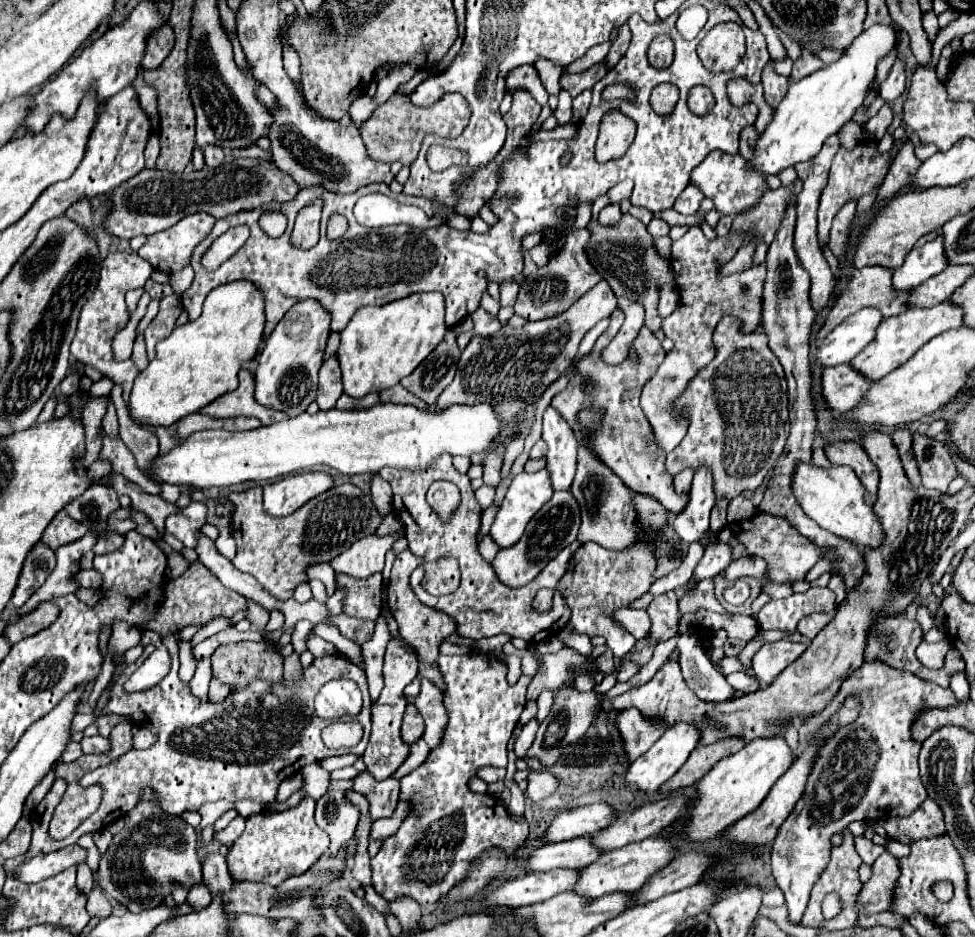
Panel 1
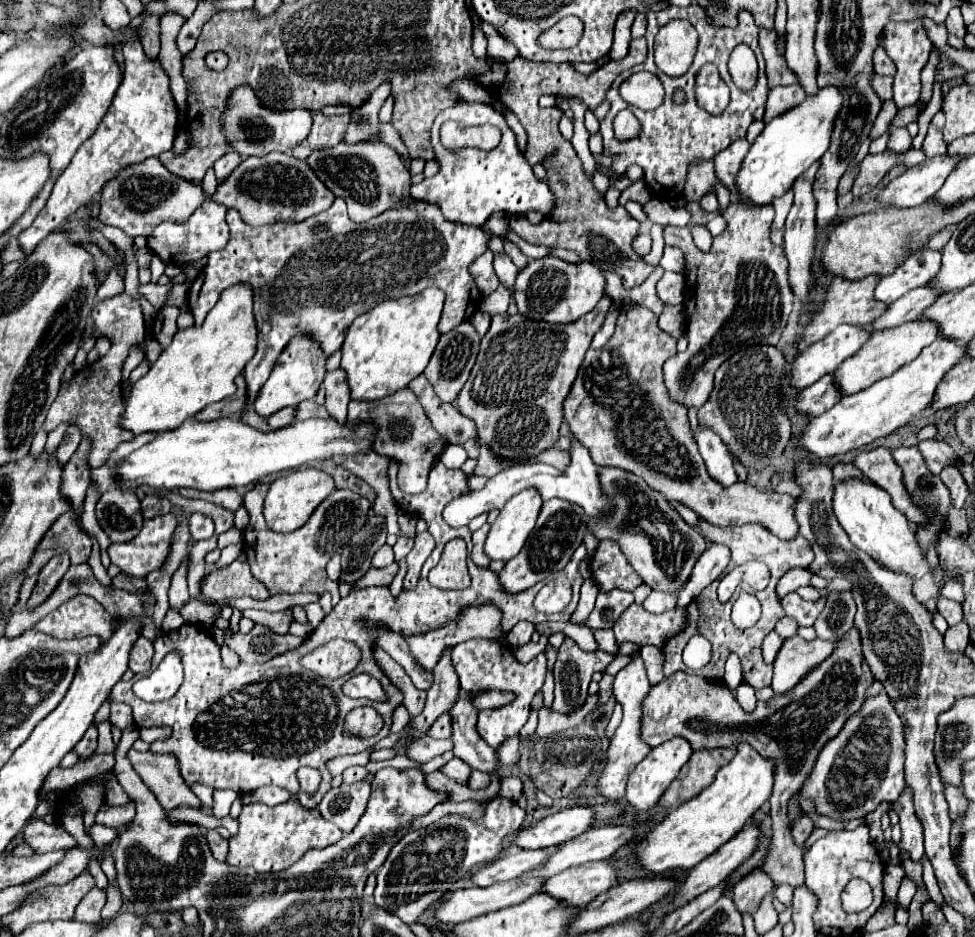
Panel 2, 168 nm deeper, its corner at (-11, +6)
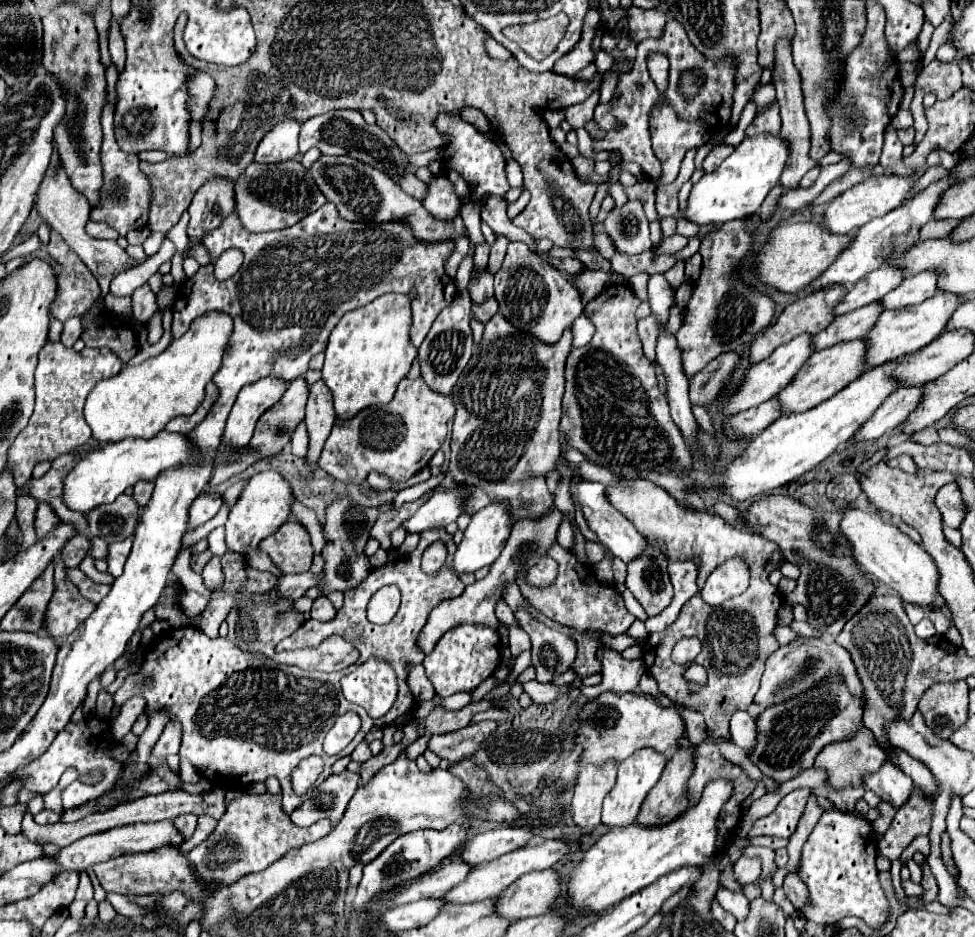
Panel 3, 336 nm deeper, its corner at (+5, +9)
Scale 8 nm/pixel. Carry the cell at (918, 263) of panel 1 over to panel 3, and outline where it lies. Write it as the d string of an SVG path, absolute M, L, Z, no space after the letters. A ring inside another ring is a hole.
M884 265L874 273L868 273L864 279L860 279L848 293L846 297L836 305L834 315L844 315L848 311L860 309L868 303L874 303L882 299L888 291L896 289L904 281L904 269L902 267L892 267Z

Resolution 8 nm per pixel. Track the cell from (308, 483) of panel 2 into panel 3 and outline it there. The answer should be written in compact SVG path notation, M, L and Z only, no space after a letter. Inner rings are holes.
M262 471L254 475L244 491L240 493L236 505L232 507L228 521L226 521L226 545L230 551L236 553L248 553L258 547L262 539L276 533L282 523L286 523L292 515L292 503L294 503L292 487L290 483L276 471Z

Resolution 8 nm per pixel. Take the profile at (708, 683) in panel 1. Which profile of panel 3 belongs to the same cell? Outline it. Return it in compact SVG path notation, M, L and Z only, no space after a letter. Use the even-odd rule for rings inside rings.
M734 711L730 719L730 737L744 751L752 751L756 741L756 725L746 711Z

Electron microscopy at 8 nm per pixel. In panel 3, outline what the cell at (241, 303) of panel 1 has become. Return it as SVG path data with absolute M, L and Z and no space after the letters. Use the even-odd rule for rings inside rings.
M208 311L208 315L194 319L190 329L182 337L172 339L170 345L160 355L150 357L136 367L124 367L116 377L100 381L88 395L84 407L84 417L92 429L94 439L98 443L116 443L126 437L150 439L158 431L162 431L170 419L178 415L192 415L200 405L200 401L204 399L206 383L210 383L214 373L220 369L230 335L232 335L232 317L220 311Z

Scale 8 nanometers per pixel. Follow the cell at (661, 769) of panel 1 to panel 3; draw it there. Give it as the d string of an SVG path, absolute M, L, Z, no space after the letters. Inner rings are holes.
M640 749L636 751L634 755L630 755L624 763L618 765L618 779L616 779L616 785L612 787L612 791L606 795L604 799L604 807L602 807L602 823L604 825L610 825L610 827L624 827L624 825L630 825L634 823L638 811L640 811L640 805L644 801L644 797L648 795L648 791L656 785L656 781L660 779L660 773L666 765L666 757L660 755L656 749Z

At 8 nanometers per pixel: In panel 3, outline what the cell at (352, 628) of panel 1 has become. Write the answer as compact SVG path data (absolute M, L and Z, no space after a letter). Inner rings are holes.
M422 663L408 667L408 679L406 681L408 681L408 687L410 687L416 701L428 701L434 697L434 687L428 681Z

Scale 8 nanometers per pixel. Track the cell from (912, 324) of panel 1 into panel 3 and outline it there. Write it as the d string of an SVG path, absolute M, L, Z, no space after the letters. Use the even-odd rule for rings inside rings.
M852 339L848 343L838 343L838 347L828 347L824 351L816 351L804 363L804 367L800 369L796 379L792 379L792 383L784 391L780 391L778 397L780 397L780 403L782 403L782 413L788 415L788 413L812 409L818 403L832 397L834 393L838 393L840 389L844 389L854 379L858 379L866 371L866 363L864 363L866 349L868 347L866 347L864 339Z

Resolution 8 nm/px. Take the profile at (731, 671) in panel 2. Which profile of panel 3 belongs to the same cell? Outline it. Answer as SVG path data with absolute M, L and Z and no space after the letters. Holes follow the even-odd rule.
M730 779L710 781L696 805L690 805L682 811L672 823L662 827L644 827L640 823L630 823L628 827L614 827L610 833L602 835L584 859L576 865L568 893L576 909L586 911L606 911L610 905L626 899L634 891L648 887L658 877L676 871L686 865L704 865L708 863L718 845L718 815L726 801L734 795L734 785Z

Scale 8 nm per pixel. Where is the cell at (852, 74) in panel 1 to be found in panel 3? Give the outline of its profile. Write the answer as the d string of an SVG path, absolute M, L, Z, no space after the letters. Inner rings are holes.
M754 135L734 149L730 157L714 173L706 173L688 197L686 219L698 225L702 223L726 223L732 219L744 219L754 215L770 189L780 181L790 157L790 145L782 135Z

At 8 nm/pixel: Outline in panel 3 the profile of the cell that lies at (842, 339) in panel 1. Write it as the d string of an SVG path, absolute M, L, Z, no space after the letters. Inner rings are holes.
M798 335L796 339L792 339L790 343L786 343L784 347L778 347L768 359L760 361L760 363L754 363L750 369L748 369L748 375L746 379L742 381L740 389L736 395L732 395L726 403L726 407L722 409L724 415L736 415L740 411L746 411L750 407L756 407L772 397L776 397L800 371L800 367L804 365L804 361L808 361L808 355L812 355L812 335Z

